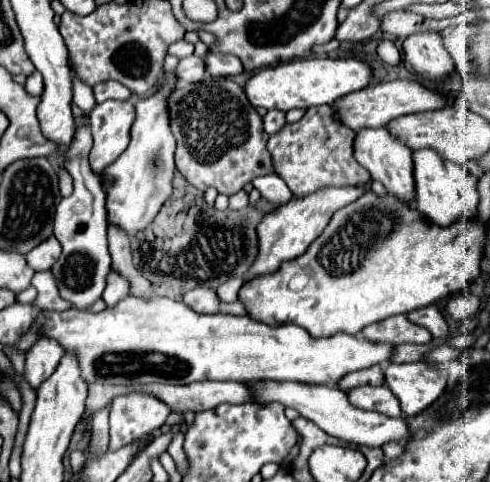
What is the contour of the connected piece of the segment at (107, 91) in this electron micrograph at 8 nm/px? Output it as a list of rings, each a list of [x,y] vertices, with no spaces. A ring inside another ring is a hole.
[[[116,80],[102,82],[102,84],[94,86],[94,98],[96,98],[96,102],[104,102],[104,100],[110,100],[110,98],[128,100],[130,96],[132,96],[132,92],[124,84],[120,84]]]

